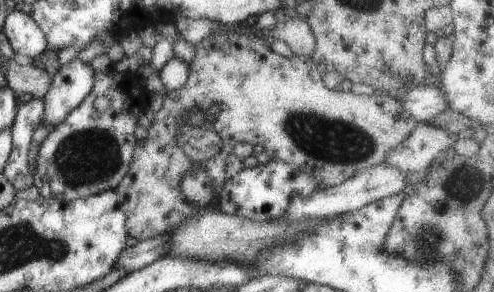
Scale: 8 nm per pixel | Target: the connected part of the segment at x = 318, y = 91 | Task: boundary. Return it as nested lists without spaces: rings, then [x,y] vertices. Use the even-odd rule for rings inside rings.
[[[245,22],[240,23],[239,25],[233,25],[231,29],[222,31],[221,33],[210,34],[207,38],[200,40],[194,45],[195,54],[187,63],[188,75],[186,76],[185,82],[179,88],[176,88],[171,92],[166,91],[161,107],[154,113],[152,121],[146,127],[147,136],[145,136],[145,139],[136,141],[129,168],[127,169],[125,176],[119,181],[119,184],[112,190],[117,195],[122,211],[125,213],[125,232],[128,236],[131,236],[131,238],[135,238],[137,241],[144,241],[157,237],[158,235],[167,232],[169,229],[175,228],[181,221],[184,221],[193,213],[196,213],[205,207],[217,205],[219,192],[221,188],[223,188],[225,179],[227,178],[224,173],[226,156],[232,152],[232,148],[237,143],[248,142],[252,145],[261,144],[263,147],[262,150],[264,150],[271,159],[281,159],[282,161],[295,165],[297,168],[303,169],[305,172],[315,175],[316,179],[320,182],[320,188],[325,188],[341,184],[356,172],[385,160],[388,152],[392,151],[398,144],[401,144],[402,140],[405,140],[405,137],[408,137],[409,134],[411,134],[411,131],[417,126],[418,122],[412,116],[409,116],[409,113],[405,109],[402,110],[402,102],[400,99],[390,97],[389,95],[374,95],[373,93],[370,95],[356,95],[350,90],[345,92],[337,91],[335,89],[327,89],[323,85],[323,80],[321,79],[322,75],[317,72],[317,64],[315,64],[311,56],[300,56],[298,59],[294,60],[279,56],[265,45],[265,42],[263,41],[264,37],[256,37],[248,30],[248,28],[249,27],[245,26]],[[198,111],[201,111],[201,116],[204,116],[206,125],[210,126],[211,129],[213,129],[213,132],[216,132],[219,135],[222,142],[222,147],[217,151],[216,155],[209,157],[206,161],[201,161],[199,164],[195,164],[195,167],[201,167],[206,172],[206,175],[210,178],[210,183],[212,184],[212,198],[205,207],[197,207],[196,205],[185,201],[180,195],[178,187],[181,177],[187,173],[188,168],[191,168],[194,164],[189,160],[188,156],[185,156],[185,152],[178,147],[177,133],[181,128],[185,128],[190,115],[197,113]]]

